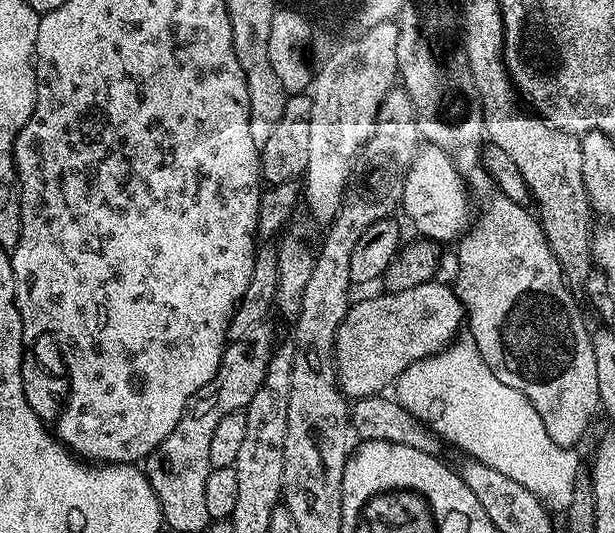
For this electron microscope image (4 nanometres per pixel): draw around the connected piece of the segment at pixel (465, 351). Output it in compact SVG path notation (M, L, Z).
M458 338L445 350L415 361L397 379L395 398L444 442L446 439L462 447L468 458L499 469L499 473L523 485L546 508L557 513L569 510L573 488L579 482L578 452L559 447L547 437L531 401L495 377L472 338Z

